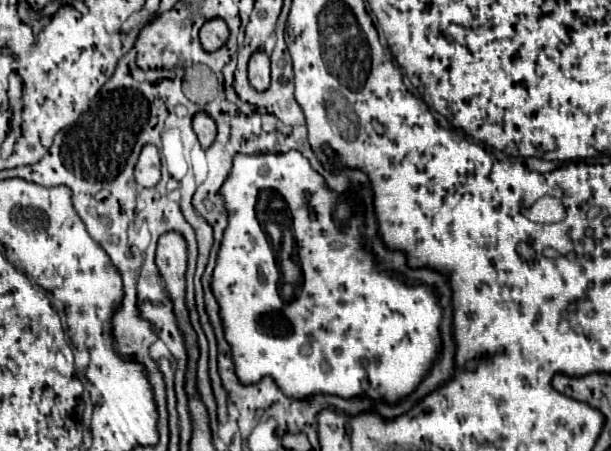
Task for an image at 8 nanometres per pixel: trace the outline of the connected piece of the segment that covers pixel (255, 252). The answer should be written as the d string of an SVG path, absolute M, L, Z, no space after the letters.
M288 151L284 155L236 155L232 171L222 187L222 197L228 209L228 229L224 233L218 265L212 275L212 291L220 305L220 315L226 331L226 341L232 345L232 359L236 361L236 375L240 381L256 383L262 377L272 377L280 389L290 397L306 397L312 393L332 393L340 397L376 397L388 403L396 403L404 399L408 393L416 389L422 377L428 373L432 361L438 357L440 333L438 325L442 319L442 311L436 295L426 285L404 285L400 279L392 277L386 271L376 271L372 255L362 249L360 241L360 225L362 217L350 219L346 227L338 227L332 219L332 207L336 203L336 193L330 193L324 185L322 175L318 175L306 157L298 151Z

